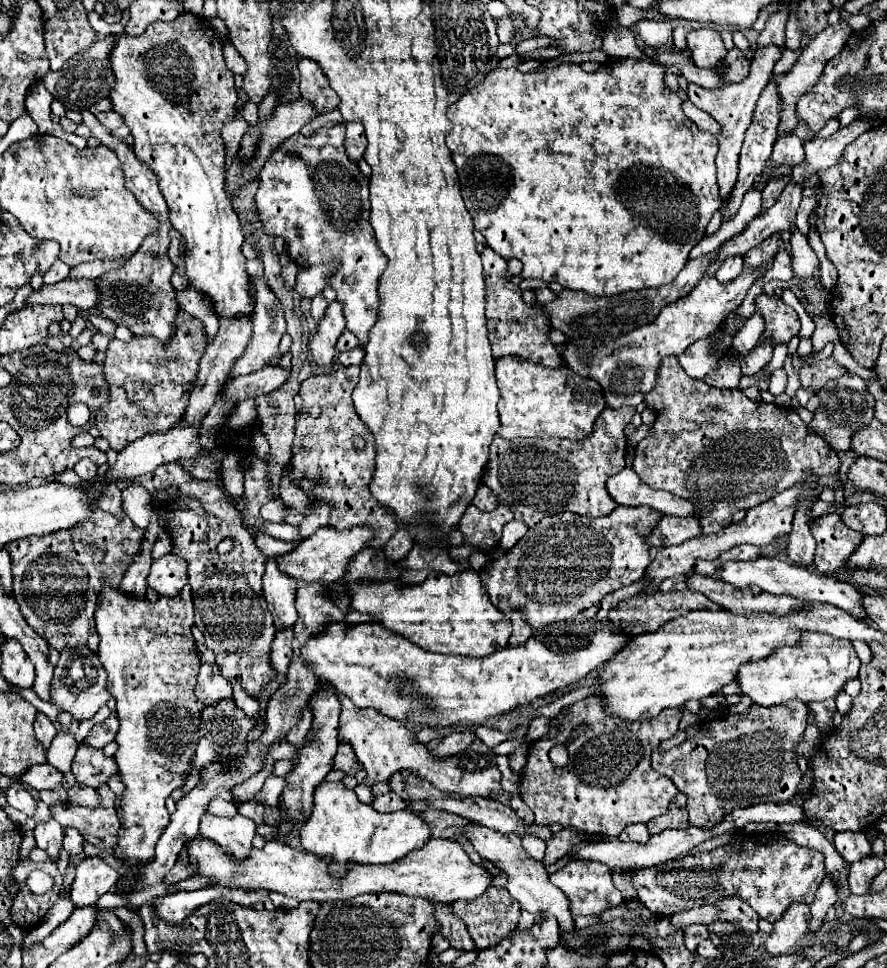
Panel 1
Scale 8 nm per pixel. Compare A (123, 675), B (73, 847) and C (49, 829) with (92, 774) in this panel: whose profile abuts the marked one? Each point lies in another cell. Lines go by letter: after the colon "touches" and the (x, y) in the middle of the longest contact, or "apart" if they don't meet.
A: touches (116, 764)
B: apart
C: apart

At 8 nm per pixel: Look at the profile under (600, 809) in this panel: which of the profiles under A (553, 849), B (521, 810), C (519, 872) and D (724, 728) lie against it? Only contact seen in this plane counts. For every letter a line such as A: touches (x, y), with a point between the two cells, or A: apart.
A: touches (576, 829)
B: touches (528, 807)
C: apart
D: touches (660, 772)

